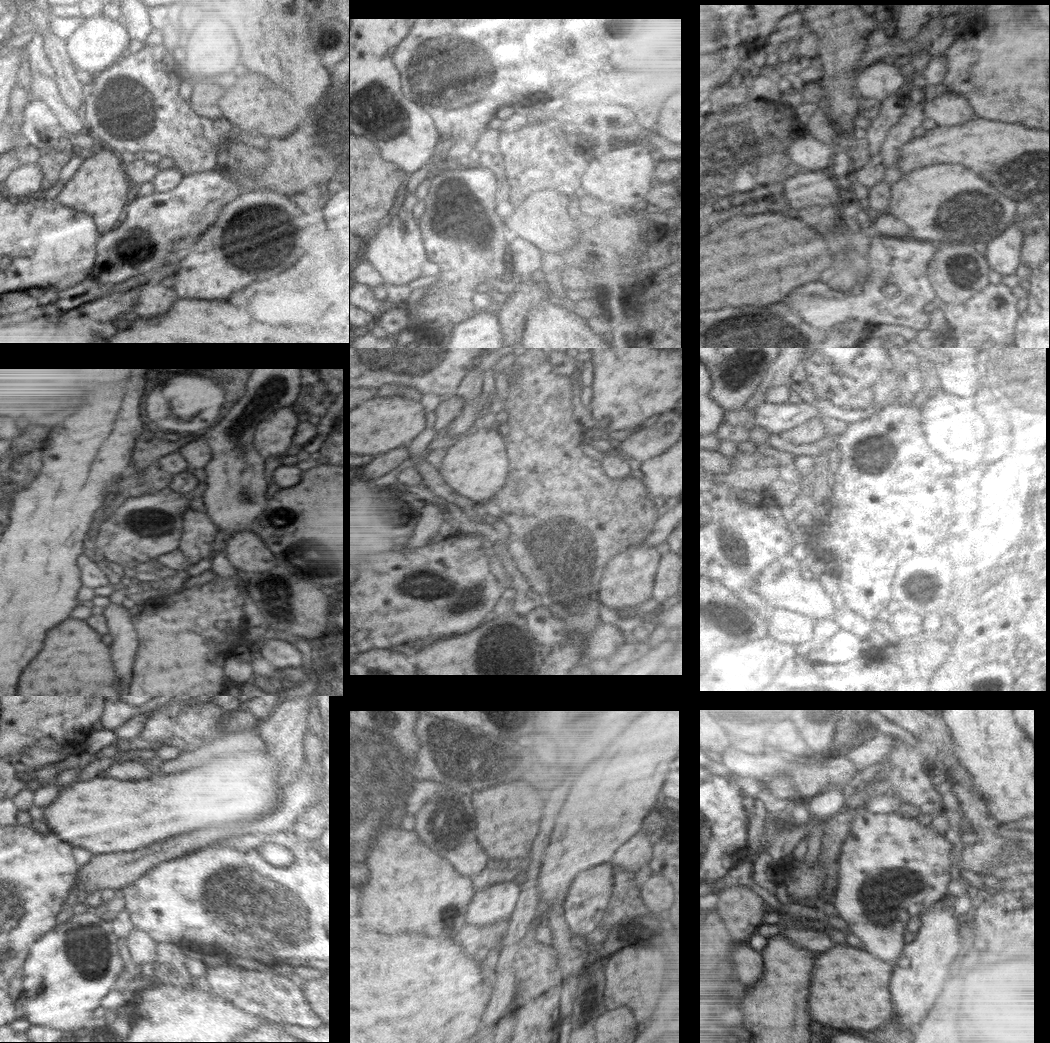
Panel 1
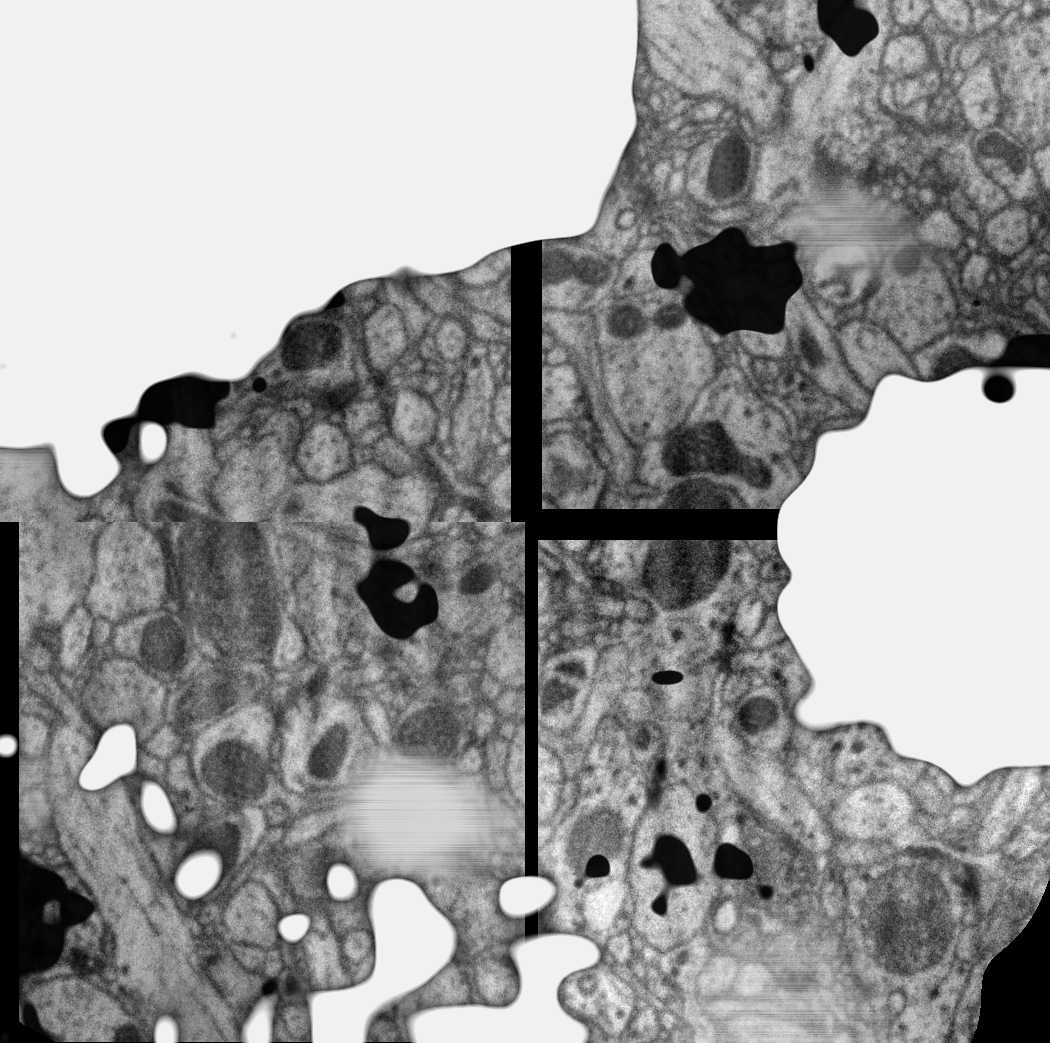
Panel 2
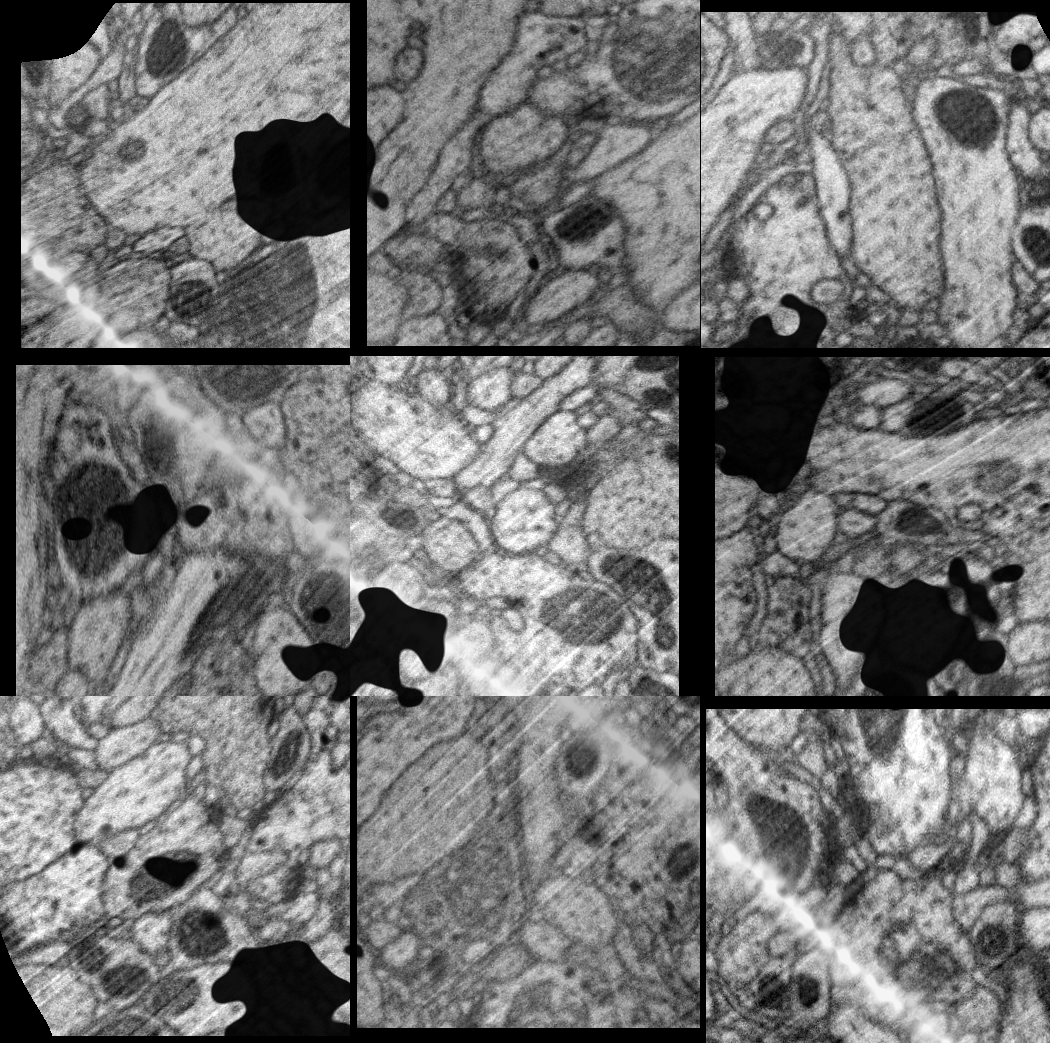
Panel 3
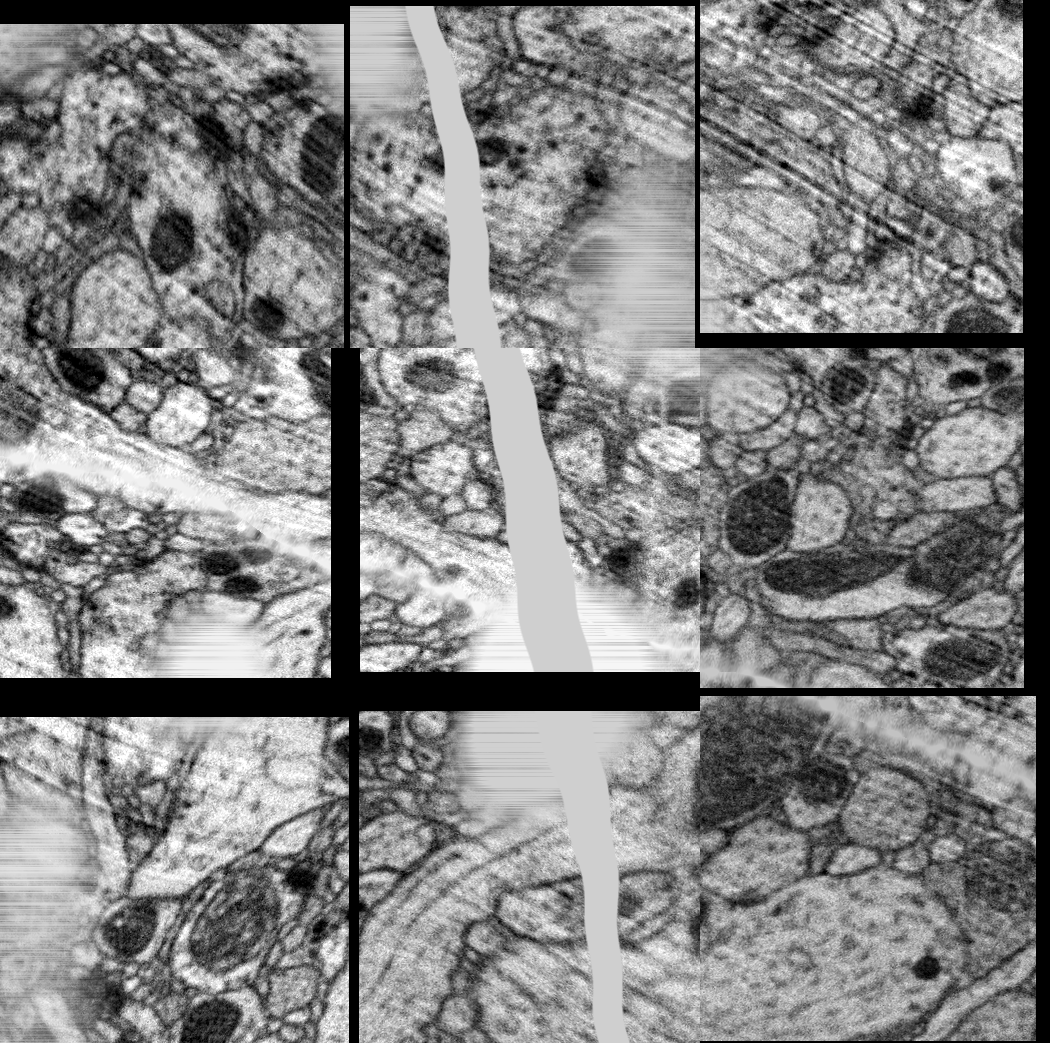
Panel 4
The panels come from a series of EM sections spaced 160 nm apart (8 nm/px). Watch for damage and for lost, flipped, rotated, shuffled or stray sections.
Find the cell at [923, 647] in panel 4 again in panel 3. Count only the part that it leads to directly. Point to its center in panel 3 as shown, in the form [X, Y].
[98, 509]

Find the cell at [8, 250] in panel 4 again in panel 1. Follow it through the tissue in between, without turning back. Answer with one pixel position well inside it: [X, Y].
[741, 909]

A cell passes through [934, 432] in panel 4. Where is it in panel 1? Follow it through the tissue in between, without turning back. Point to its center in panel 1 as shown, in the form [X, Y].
[634, 380]

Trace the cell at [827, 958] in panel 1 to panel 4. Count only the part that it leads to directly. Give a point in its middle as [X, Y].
[112, 310]

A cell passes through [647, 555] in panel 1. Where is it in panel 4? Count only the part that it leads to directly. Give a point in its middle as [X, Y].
[987, 610]

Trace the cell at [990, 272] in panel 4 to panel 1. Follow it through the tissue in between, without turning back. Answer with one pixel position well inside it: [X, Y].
[1004, 252]

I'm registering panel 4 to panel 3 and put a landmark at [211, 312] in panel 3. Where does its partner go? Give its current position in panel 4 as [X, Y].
[793, 769]

